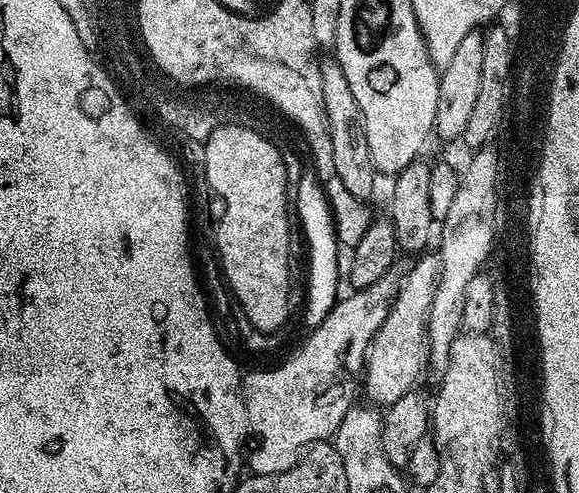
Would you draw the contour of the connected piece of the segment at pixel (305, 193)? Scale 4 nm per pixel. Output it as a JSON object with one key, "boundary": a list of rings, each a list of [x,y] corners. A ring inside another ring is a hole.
{"boundary":[[[304,169],[297,188],[297,214],[303,234],[309,246],[309,272],[307,274],[307,314],[308,327],[319,326],[338,301],[339,292],[339,245],[335,234],[334,215],[331,213],[330,202],[326,189],[319,181],[314,169]]]}

